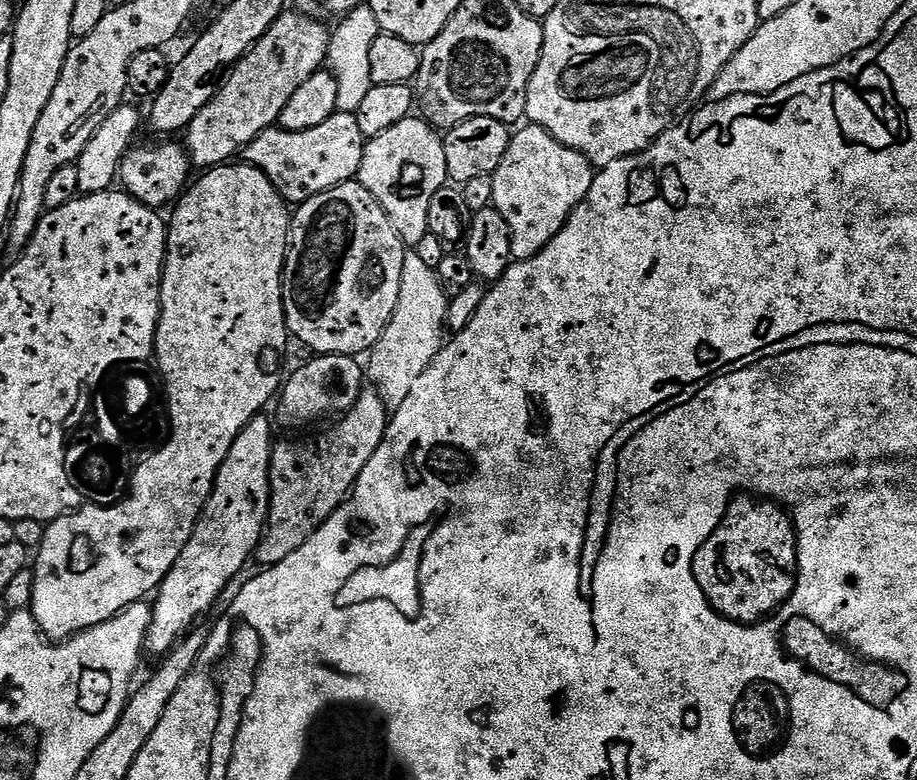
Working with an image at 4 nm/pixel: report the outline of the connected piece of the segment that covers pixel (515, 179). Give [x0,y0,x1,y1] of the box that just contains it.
[491,123,594,261]

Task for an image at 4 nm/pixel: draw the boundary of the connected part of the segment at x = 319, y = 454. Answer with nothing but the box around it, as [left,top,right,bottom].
[254,386,390,566]

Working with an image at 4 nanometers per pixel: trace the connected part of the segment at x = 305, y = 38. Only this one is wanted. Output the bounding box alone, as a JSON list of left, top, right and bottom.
[186,10,329,170]

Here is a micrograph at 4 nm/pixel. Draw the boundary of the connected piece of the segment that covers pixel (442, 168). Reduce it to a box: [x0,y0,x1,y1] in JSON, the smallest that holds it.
[358,118,449,246]

